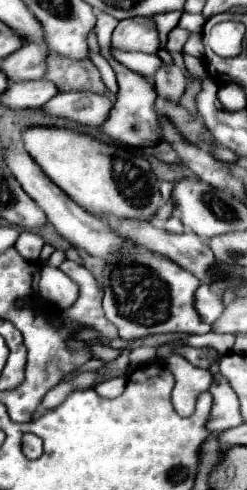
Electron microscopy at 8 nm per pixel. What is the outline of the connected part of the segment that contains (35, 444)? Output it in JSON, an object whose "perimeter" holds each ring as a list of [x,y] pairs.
{"perimeter":[[[24,435],[22,451],[28,459],[38,459],[40,457],[40,439],[36,435]]]}

